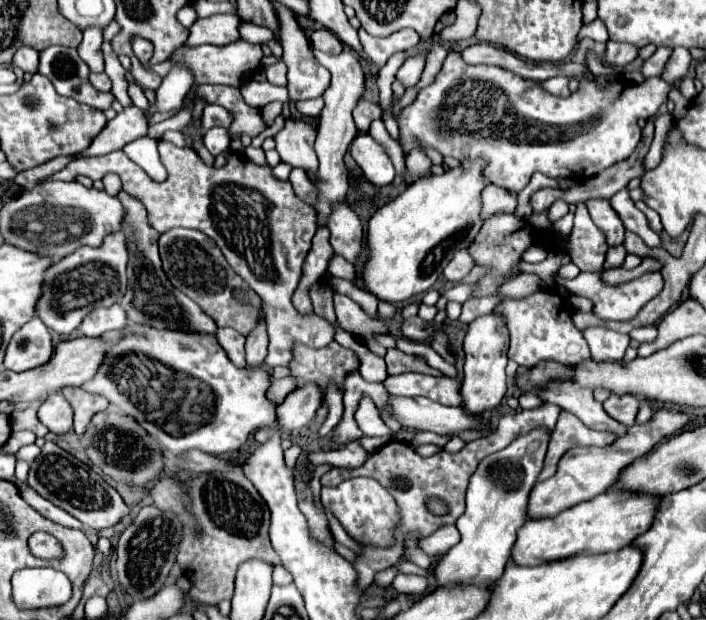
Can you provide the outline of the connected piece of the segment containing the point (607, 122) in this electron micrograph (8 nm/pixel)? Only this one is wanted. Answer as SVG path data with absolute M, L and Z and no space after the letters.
M450 50L436 80L430 86L422 88L412 104L400 110L396 122L400 130L400 144L406 154L414 148L434 148L442 156L452 156L458 162L484 158L486 166L482 170L482 176L486 180L500 188L520 192L530 182L530 176L534 172L542 172L552 178L558 178L558 174L576 174L562 178L586 180L614 166L616 162L626 160L640 140L640 128L636 124L638 118L654 116L658 108L668 100L668 92L670 86L662 78L648 78L642 84L620 80L606 90L600 90L594 80L582 78L578 92L572 92L568 98L560 98L544 92L532 80L524 80L510 70L484 64L464 64L460 56Z

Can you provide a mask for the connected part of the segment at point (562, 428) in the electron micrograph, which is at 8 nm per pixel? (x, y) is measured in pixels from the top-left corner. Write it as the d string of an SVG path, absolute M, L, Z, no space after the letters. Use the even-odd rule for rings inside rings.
M562 410L558 416L556 428L550 432L550 442L548 442L548 452L544 458L544 468L538 476L538 480L548 480L560 462L560 458L576 448L576 446L608 446L614 442L614 434L610 432L596 432L580 422L574 414Z

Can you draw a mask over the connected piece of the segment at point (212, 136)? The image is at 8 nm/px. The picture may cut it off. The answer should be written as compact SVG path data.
M226 128L208 130L202 140L204 140L204 146L208 148L208 152L212 156L218 156L220 152L226 152L230 148L230 136L228 136L228 130Z

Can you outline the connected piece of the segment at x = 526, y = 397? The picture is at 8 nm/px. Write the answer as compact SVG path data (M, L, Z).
M528 392L528 394L522 394L520 398L520 408L522 410L534 410L534 408L538 408L538 406L542 406L544 404L544 400L540 398L540 396L534 396L534 392Z

